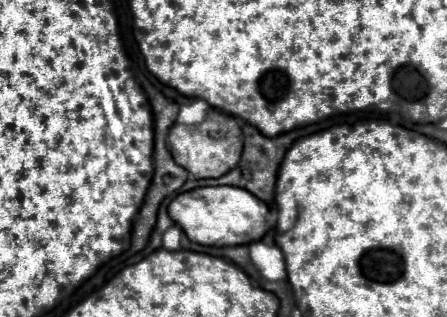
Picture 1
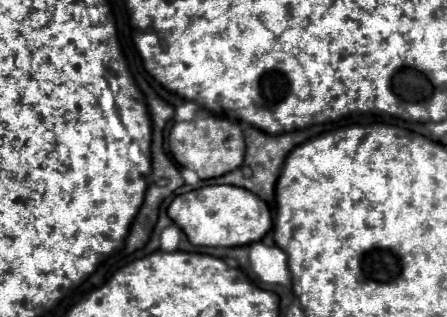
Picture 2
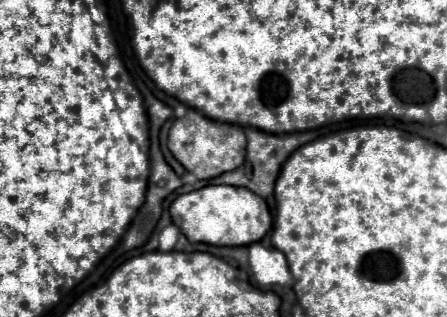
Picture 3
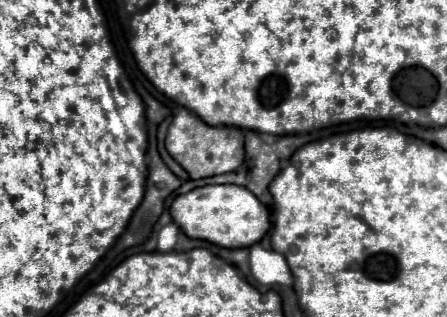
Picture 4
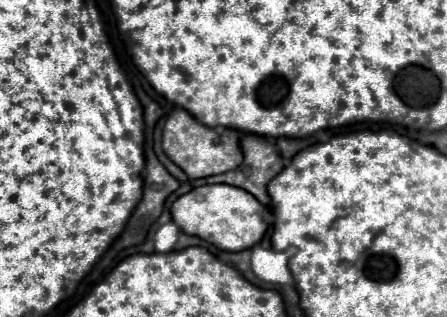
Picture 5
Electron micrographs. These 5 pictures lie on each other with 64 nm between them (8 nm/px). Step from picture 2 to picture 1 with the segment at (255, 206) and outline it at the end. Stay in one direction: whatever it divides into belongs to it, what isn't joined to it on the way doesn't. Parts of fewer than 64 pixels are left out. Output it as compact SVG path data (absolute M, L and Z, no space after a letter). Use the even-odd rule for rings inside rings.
M202 186L178 194L168 206L170 218L186 232L188 240L204 246L238 246L260 240L266 234L268 206L244 188Z

